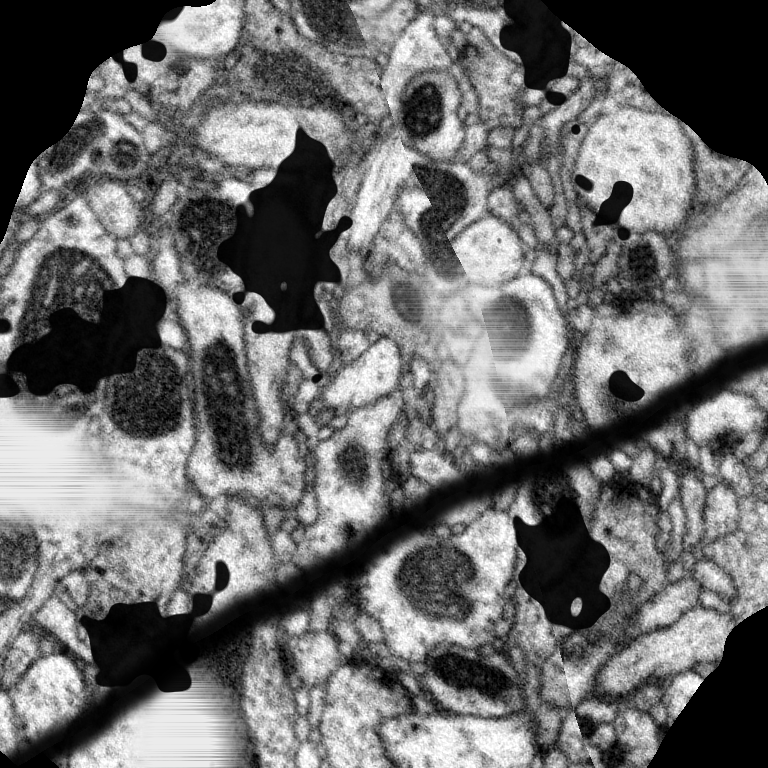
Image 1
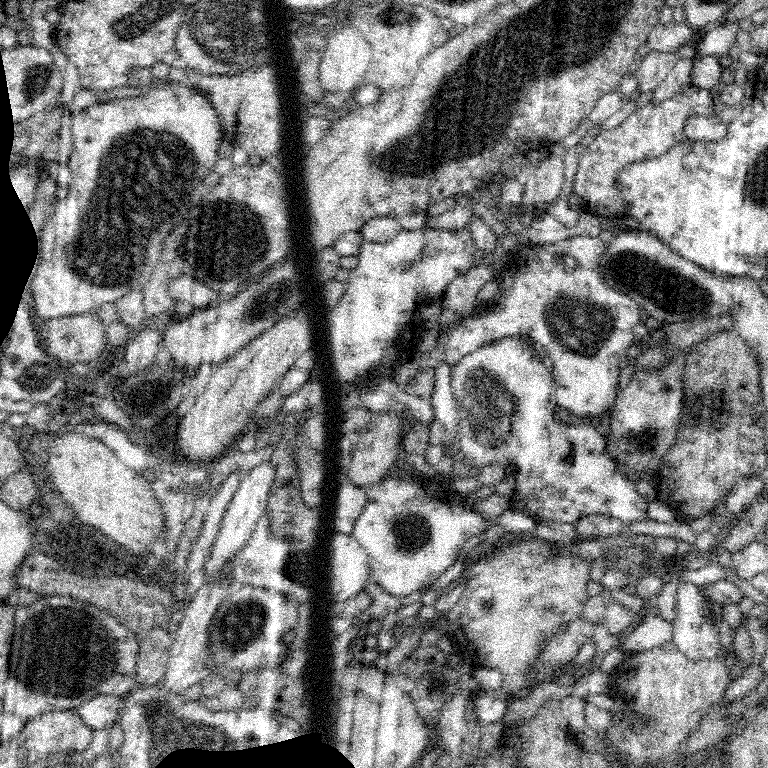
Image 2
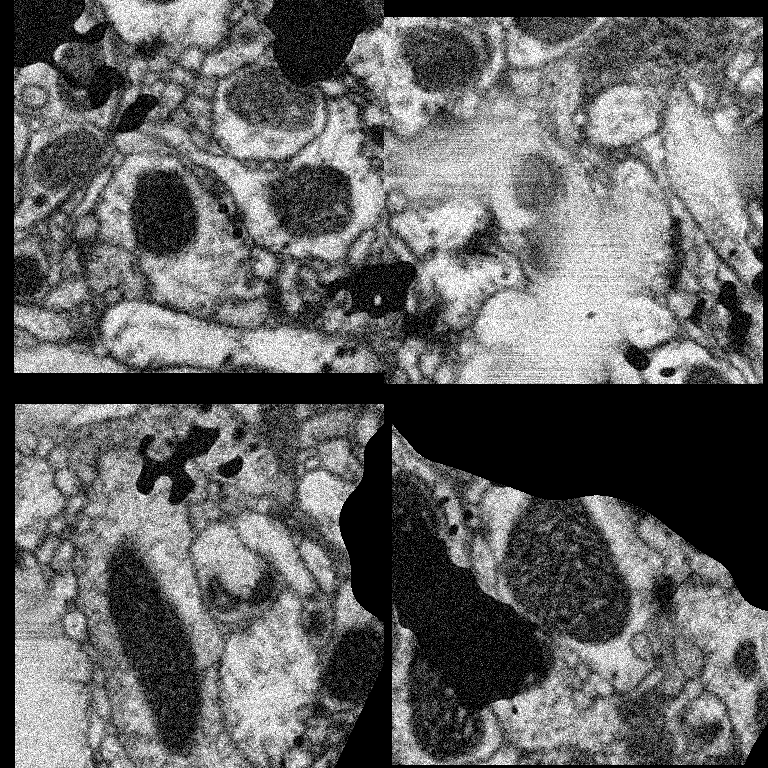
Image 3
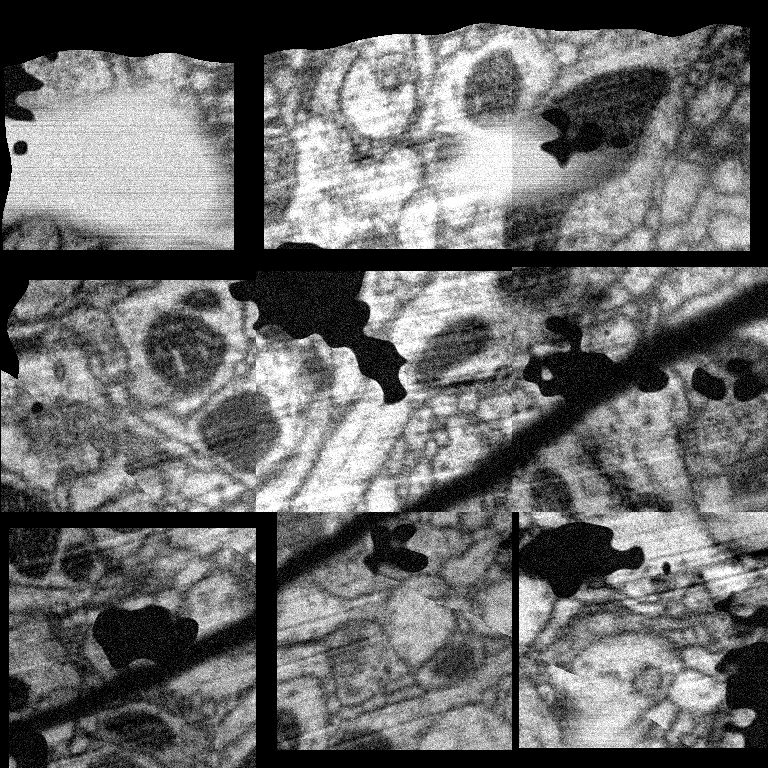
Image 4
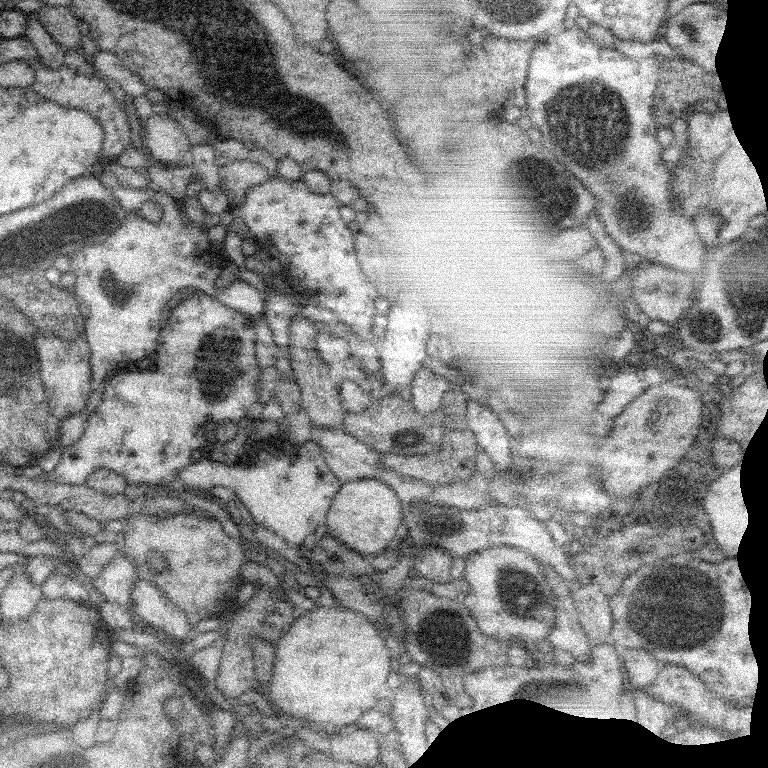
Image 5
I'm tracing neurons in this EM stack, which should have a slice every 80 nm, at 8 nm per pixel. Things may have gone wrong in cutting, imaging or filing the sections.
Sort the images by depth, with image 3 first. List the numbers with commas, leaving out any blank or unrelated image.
3, 1, 2, 5, 4

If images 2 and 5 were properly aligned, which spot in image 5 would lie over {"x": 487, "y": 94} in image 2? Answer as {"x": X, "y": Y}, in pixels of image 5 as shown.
{"x": 221, "y": 44}

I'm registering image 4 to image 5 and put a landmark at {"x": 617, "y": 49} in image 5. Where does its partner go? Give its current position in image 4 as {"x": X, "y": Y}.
{"x": 142, "y": 284}

